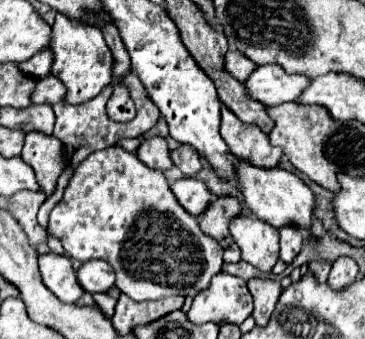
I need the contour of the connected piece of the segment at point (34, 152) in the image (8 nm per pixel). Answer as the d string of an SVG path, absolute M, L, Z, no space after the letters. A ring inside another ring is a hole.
M44 132L26 134L26 144L20 154L36 172L36 180L44 194L52 194L56 178L62 174L66 164L64 144L56 136L46 136Z

